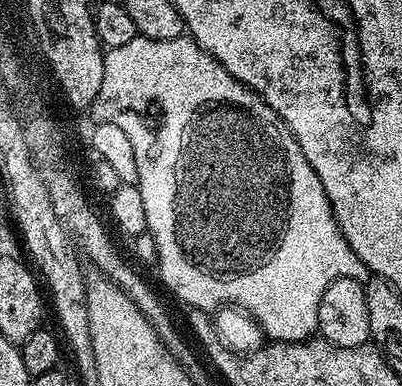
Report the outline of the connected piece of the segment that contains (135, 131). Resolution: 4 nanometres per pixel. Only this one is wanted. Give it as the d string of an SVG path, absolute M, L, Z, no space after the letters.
M141 37L128 41L128 45L119 45L117 49L106 51L103 54L104 61L104 81L100 81L100 93L96 93L96 101L94 102L93 114L98 114L97 118L104 123L117 125L125 135L132 140L132 150L136 152L136 177L138 178L137 186L140 189L140 198L144 201L144 217L146 218L146 230L150 233L155 241L155 248L158 251L156 269L158 275L162 278L162 283L179 299L180 302L186 303L187 308L195 307L207 313L218 311L223 305L237 305L262 327L265 332L265 338L270 341L279 343L301 343L313 336L318 330L317 314L320 305L323 303L325 291L334 286L339 280L354 279L360 284L365 284L366 280L371 278L372 272L364 265L364 261L360 261L360 257L356 257L356 253L352 253L352 249L348 245L348 241L344 237L344 233L340 233L336 217L332 213L332 205L328 201L328 197L324 193L324 185L320 185L320 177L316 177L316 173L312 169L312 165L308 165L308 157L304 157L304 153L300 149L300 145L296 141L296 137L288 129L288 125L284 125L284 121L279 115L268 106L268 104L257 95L251 87L245 87L240 81L236 81L236 77L232 77L232 73L228 73L228 69L224 69L224 65L220 65L220 61L216 61L197 41L189 37L181 39L169 39L168 41L160 41L159 39L143 39Z

